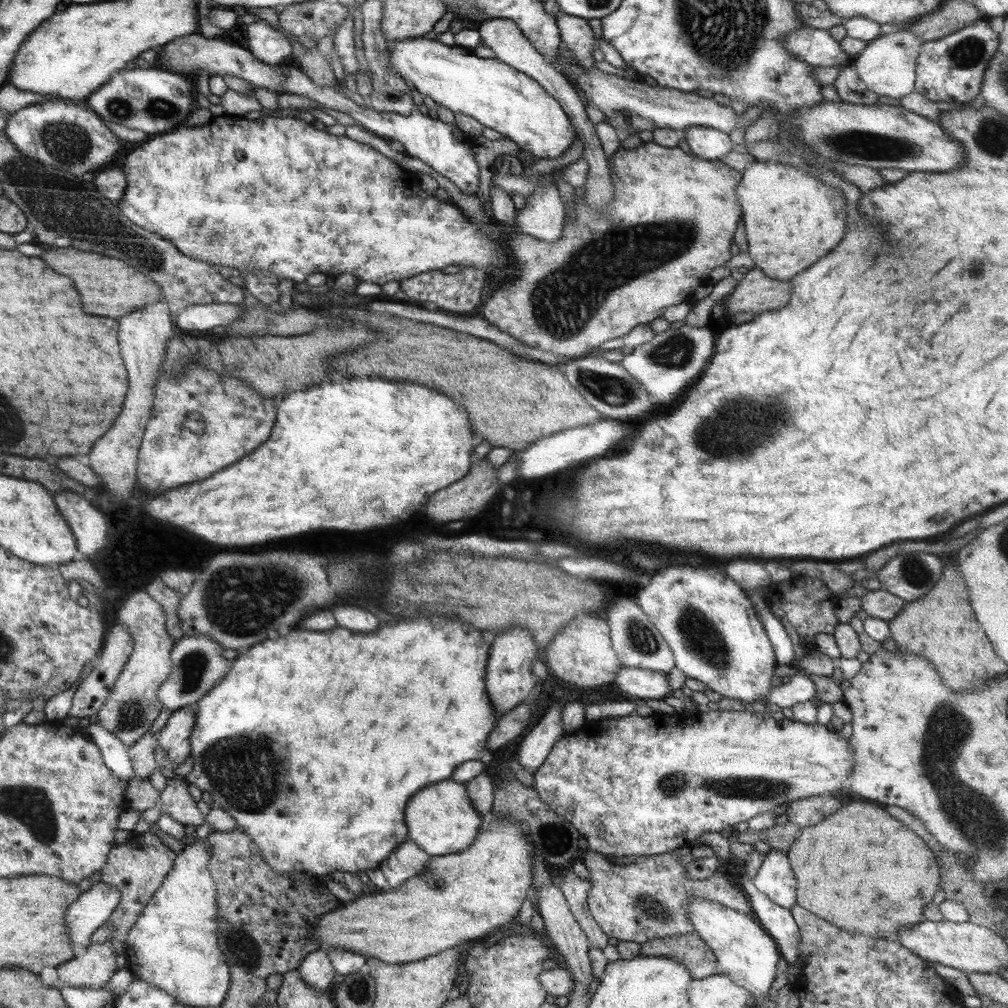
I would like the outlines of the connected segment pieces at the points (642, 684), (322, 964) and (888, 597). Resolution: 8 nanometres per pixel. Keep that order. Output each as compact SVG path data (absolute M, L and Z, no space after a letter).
M622 666L617 672L614 684L624 696L628 696L628 700L631 698L660 700L673 692L668 685L668 673L634 667Z
M320 949L311 953L301 963L298 971L304 982L322 992L326 992L332 983L335 983L334 976L337 974L332 968L327 952Z
M868 589L861 597L861 609L867 612L867 616L885 621L893 619L906 603L899 596L880 589Z

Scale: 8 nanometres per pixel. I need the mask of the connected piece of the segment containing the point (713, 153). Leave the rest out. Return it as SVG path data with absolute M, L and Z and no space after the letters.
M690 126L684 130L686 143L697 157L704 160L720 160L734 149L729 134L707 126Z

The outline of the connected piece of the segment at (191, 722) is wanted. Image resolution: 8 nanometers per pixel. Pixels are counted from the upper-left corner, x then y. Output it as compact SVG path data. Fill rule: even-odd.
M195 706L173 711L165 728L157 733L157 742L177 764L192 756L191 734L197 720Z

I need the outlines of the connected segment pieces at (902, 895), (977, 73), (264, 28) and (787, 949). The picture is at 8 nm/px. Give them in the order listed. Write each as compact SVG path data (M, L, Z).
M850 802L850 804L842 805L837 811L829 814L822 822L815 826L808 826L800 830L800 834L796 836L794 844L790 846L787 852L791 870L797 878L797 904L810 912L814 912L816 916L831 922L838 928L844 928L848 932L862 933L874 938L888 939L896 941L897 934L900 929L914 926L922 921L922 909L926 904L933 903L936 892L940 890L940 870L939 865L934 859L932 850L926 846L926 842L916 836L910 828L906 828L902 822L898 822L896 818L892 818L884 806L873 802Z
M987 19L978 20L944 38L924 41L917 58L915 91L933 101L968 105L981 92L983 74L998 45L999 34L992 30Z
M264 19L249 24L246 32L247 49L254 57L268 64L280 65L292 52L291 42Z
M747 876L742 877L741 884L750 901L752 916L777 942L784 960L788 963L788 968L793 967L799 956L797 944L800 933L790 909L782 908L768 900Z

